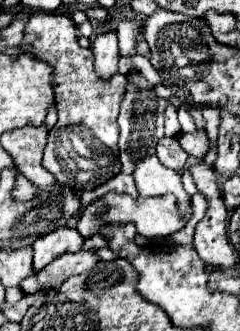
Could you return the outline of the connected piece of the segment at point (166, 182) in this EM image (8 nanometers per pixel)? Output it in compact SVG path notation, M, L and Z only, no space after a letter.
M154 155L154 157L148 157L146 161L140 161L140 165L134 171L134 179L140 195L146 195L146 197L174 195L178 211L182 213L182 217L186 217L186 207L190 207L192 197L184 191L178 171L164 167Z

